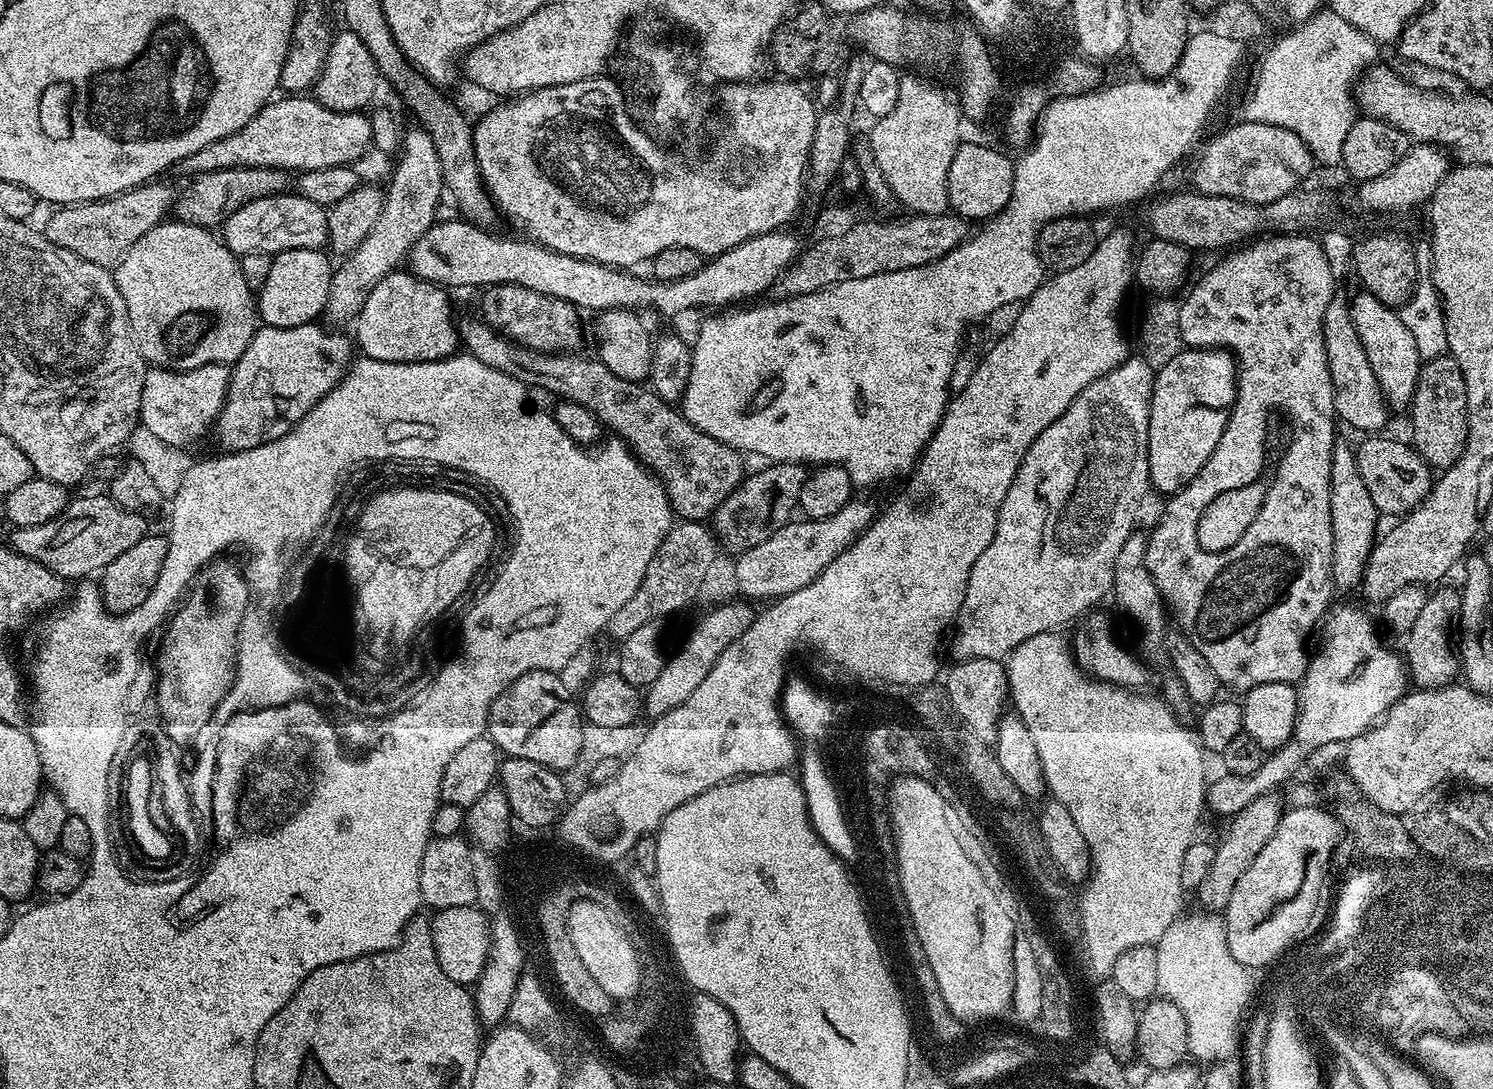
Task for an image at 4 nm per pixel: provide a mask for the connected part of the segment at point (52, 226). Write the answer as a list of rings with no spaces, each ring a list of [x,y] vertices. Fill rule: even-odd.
[[[160,182],[141,184],[139,188],[132,188],[129,192],[120,192],[117,196],[110,196],[106,200],[92,200],[89,204],[69,204],[55,209],[56,212],[48,220],[48,225],[43,225],[44,237],[54,246],[62,246],[62,250],[70,250],[70,254],[78,254],[78,258],[86,258],[86,262],[94,262],[98,266],[111,269],[120,263],[120,259],[128,253],[130,246],[142,238],[154,226],[165,223],[164,216],[173,211],[174,192],[171,192]]]

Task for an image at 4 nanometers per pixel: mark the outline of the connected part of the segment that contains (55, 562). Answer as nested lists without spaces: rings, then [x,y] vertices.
[[[80,496],[73,499],[50,522],[42,526],[17,528],[11,534],[12,551],[46,566],[65,582],[80,582],[93,572],[99,574],[122,550],[130,550],[134,542],[149,535],[150,528],[143,515],[131,512],[113,502],[111,496]]]

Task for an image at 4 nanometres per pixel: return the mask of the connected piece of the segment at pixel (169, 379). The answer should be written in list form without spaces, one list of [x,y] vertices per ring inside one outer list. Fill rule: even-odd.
[[[207,364],[185,372],[149,367],[142,382],[139,423],[170,446],[190,449],[191,444],[198,443],[207,432],[209,435],[223,410],[229,375],[226,364]]]

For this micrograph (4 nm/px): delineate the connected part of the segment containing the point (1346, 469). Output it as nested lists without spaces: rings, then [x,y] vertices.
[[[1337,442],[1332,446],[1332,465],[1330,466],[1330,522],[1332,523],[1332,583],[1337,589],[1352,588],[1364,578],[1364,568],[1372,553],[1372,546],[1378,539],[1376,532],[1378,513],[1370,493],[1366,491],[1366,482],[1362,482],[1362,474],[1358,474],[1356,449],[1350,443]]]

